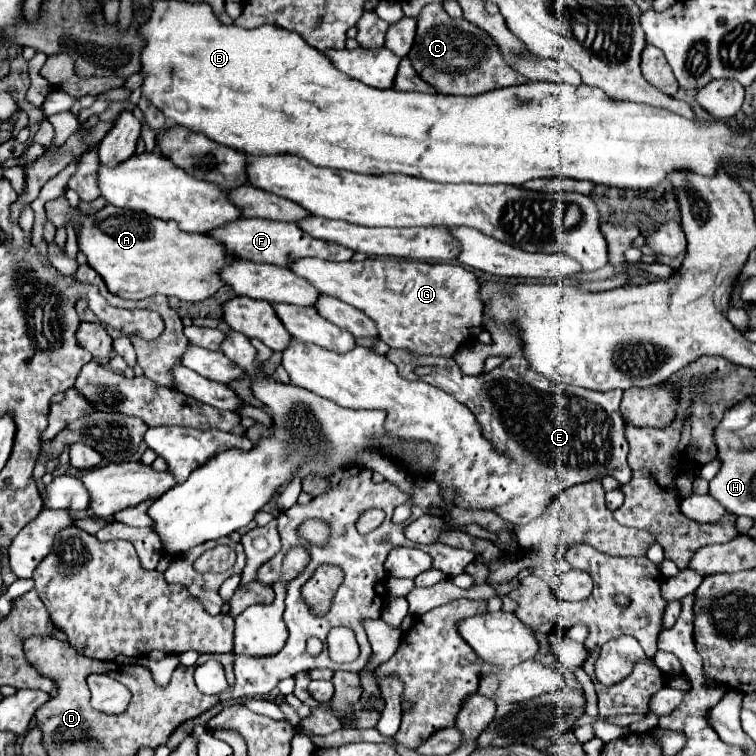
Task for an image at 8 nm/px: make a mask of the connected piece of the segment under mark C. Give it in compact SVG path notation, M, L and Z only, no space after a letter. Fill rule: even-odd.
M432 2L422 8L418 16L418 26L416 26L416 40L408 58L416 74L426 84L434 86L434 90L440 94L476 96L496 88L526 82L522 74L512 70L502 60L500 48L496 46L494 38L490 38L484 30L470 24L468 20L458 20L458 32L456 32L456 22L446 14L442 2ZM468 62L472 62L472 68L464 70L464 64Z

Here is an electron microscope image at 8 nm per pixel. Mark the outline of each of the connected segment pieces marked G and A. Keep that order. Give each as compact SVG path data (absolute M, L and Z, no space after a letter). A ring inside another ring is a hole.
M296 258L288 266L294 274L306 278L322 294L344 300L346 304L362 310L376 322L378 336L390 348L410 348L414 354L452 356L462 342L476 338L482 332L482 300L478 300L478 278L454 262L416 262L398 258L366 258L364 262L330 262L322 258Z
M66 198L46 202L46 216L56 228L72 224L78 236L78 248L86 256L90 268L94 268L108 290L120 298L142 300L154 294L176 296L186 302L204 300L222 286L218 270L232 258L224 254L222 244L202 234L188 234L178 230L170 220L160 220L148 214L132 210L118 210L106 204L94 214L82 214L80 208L72 208Z

